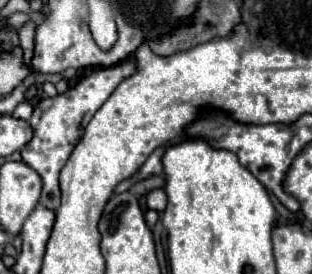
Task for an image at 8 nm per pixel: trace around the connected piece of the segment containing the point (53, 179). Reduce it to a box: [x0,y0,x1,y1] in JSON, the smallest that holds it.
[23,60,137,211]

